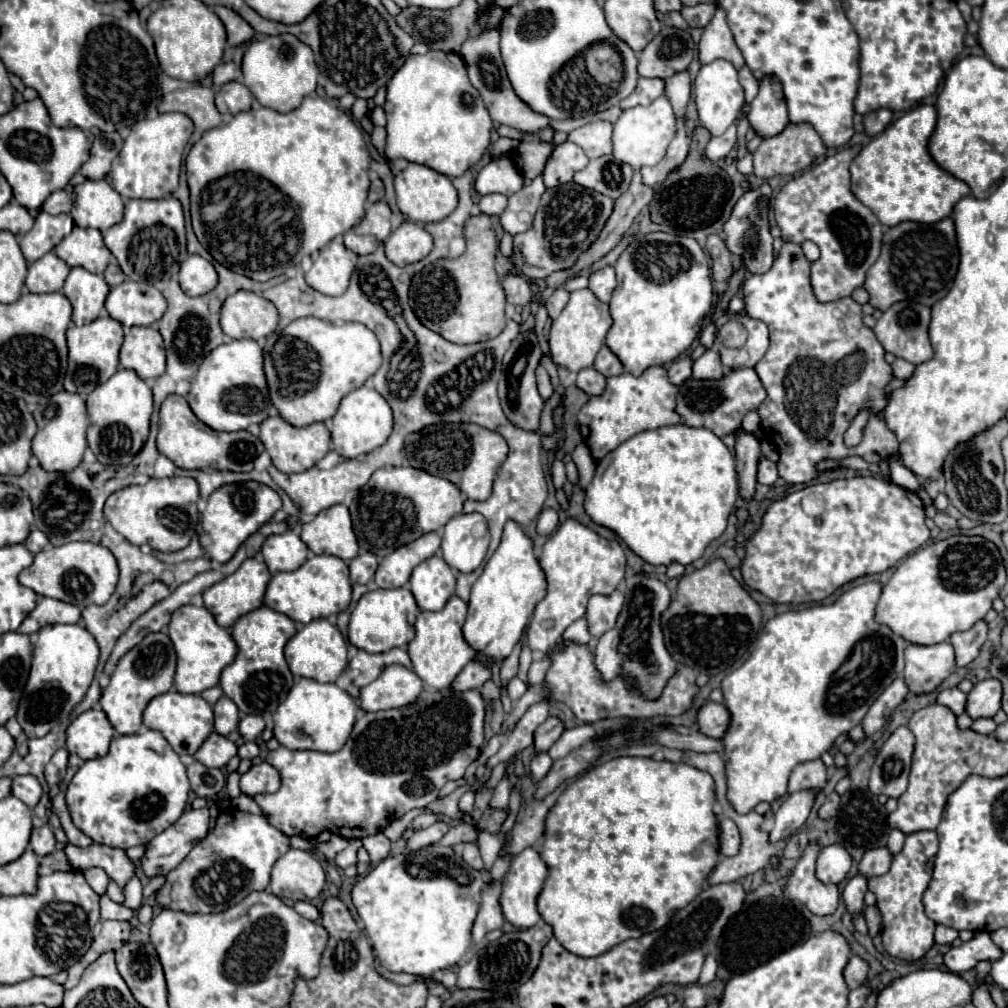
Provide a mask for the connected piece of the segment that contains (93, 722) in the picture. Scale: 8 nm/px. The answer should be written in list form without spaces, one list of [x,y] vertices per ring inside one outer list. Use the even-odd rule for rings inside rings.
[[[92,708],[80,714],[66,732],[66,748],[84,760],[102,758],[108,754],[114,728],[102,708]]]

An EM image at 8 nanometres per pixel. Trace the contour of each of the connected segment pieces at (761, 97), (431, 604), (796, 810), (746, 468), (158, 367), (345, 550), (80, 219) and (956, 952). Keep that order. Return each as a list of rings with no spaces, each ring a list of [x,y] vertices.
[[[764,76],[760,80],[760,90],[750,104],[748,120],[756,134],[764,138],[776,136],[776,132],[788,124],[786,100],[782,94],[782,84],[776,76]]]
[[[440,554],[418,564],[410,576],[410,590],[420,610],[442,610],[454,594],[456,574]]]
[[[800,790],[784,798],[774,816],[774,828],[770,832],[772,842],[778,842],[784,836],[790,836],[800,830],[800,826],[810,816],[810,810],[816,802],[816,794],[818,794],[816,790]]]
[[[736,430],[736,474],[738,474],[738,494],[744,500],[752,500],[756,492],[756,468],[760,460],[760,442],[754,434]]]
[[[150,326],[128,328],[120,350],[120,364],[136,370],[136,374],[144,380],[164,374],[166,352],[160,332]]]
[[[336,504],[316,514],[312,522],[302,526],[300,538],[314,554],[332,554],[346,562],[358,554],[352,518],[344,504]]]
[[[86,180],[74,188],[74,194],[76,200],[70,216],[80,228],[104,232],[124,216],[124,202],[106,180]]]
[[[980,932],[972,940],[964,942],[958,948],[950,948],[944,954],[944,964],[950,972],[966,972],[972,970],[980,960],[996,962],[1004,952],[992,942],[988,932]]]

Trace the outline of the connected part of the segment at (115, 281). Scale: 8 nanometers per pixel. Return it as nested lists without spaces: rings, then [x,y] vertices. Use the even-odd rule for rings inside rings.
[[[112,260],[112,264],[106,268],[106,272],[104,272],[104,278],[108,280],[108,284],[110,286],[118,286],[118,284],[122,284],[124,280],[126,280],[126,276],[124,276],[124,272],[120,270],[120,266]]]

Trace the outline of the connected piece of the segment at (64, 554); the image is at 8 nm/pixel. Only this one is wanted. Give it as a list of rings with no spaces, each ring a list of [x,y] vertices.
[[[68,542],[64,546],[52,546],[38,552],[34,562],[20,572],[18,580],[40,596],[86,608],[88,604],[104,604],[112,596],[118,584],[118,564],[106,546],[94,542]]]

